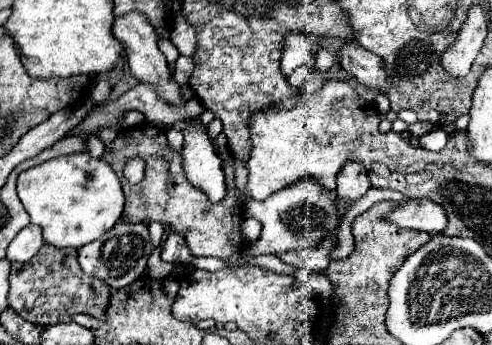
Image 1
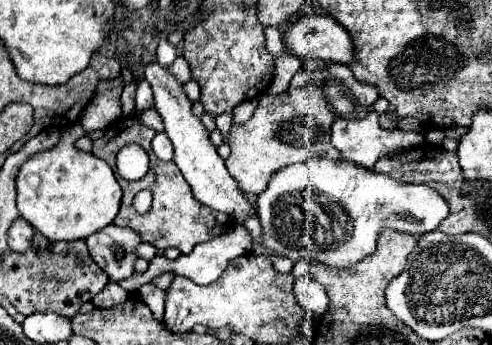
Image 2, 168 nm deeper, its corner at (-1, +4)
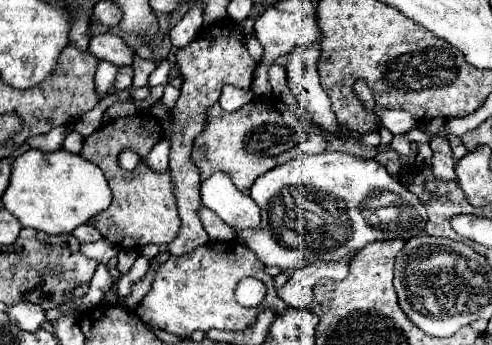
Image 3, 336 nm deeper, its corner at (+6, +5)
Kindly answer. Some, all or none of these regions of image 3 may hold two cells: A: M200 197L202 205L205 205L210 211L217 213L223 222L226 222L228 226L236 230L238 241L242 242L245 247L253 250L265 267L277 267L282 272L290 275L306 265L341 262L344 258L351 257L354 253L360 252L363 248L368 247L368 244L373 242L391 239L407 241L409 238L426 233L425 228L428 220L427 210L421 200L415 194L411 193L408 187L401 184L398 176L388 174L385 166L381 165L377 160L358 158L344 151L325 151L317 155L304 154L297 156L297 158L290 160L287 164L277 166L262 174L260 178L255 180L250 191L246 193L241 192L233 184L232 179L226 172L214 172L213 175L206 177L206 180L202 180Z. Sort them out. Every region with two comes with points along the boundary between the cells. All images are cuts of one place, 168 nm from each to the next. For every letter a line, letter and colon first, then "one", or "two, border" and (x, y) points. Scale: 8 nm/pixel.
A: two, border (249, 192), (250, 198), (259, 209), (260, 221), (256, 227), (244, 228), (237, 232)

